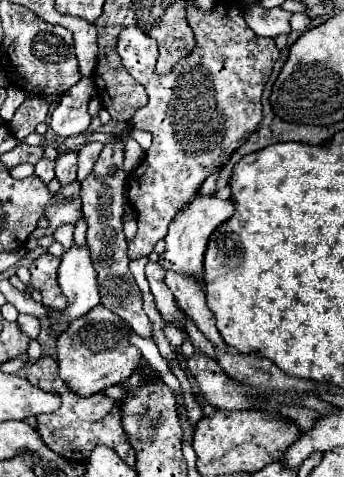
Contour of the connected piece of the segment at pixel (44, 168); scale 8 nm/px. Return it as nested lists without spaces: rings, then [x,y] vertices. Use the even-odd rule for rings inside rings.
[[[42,158],[36,166],[34,166],[34,174],[40,178],[40,180],[52,180],[54,178],[54,162]]]

